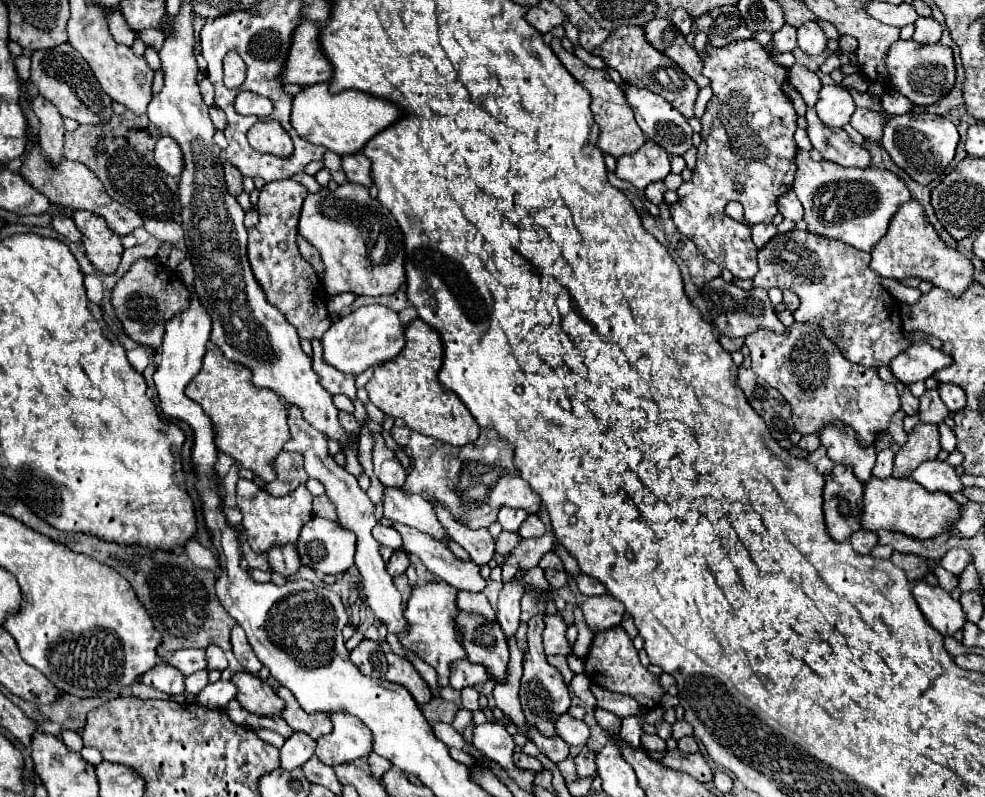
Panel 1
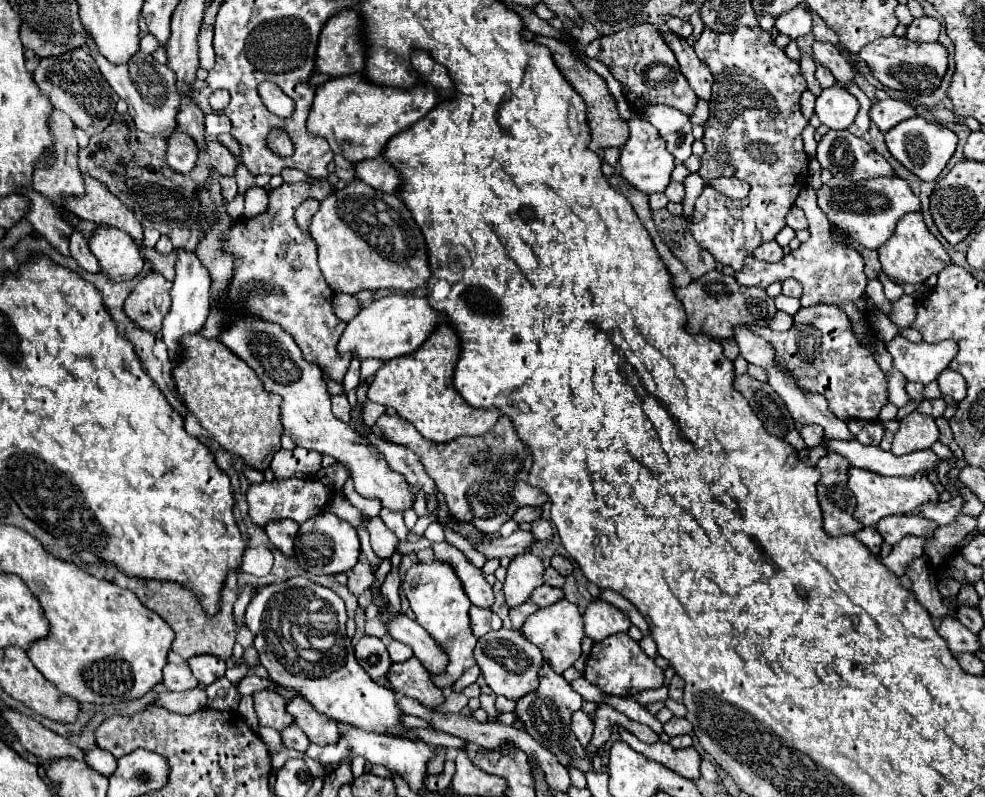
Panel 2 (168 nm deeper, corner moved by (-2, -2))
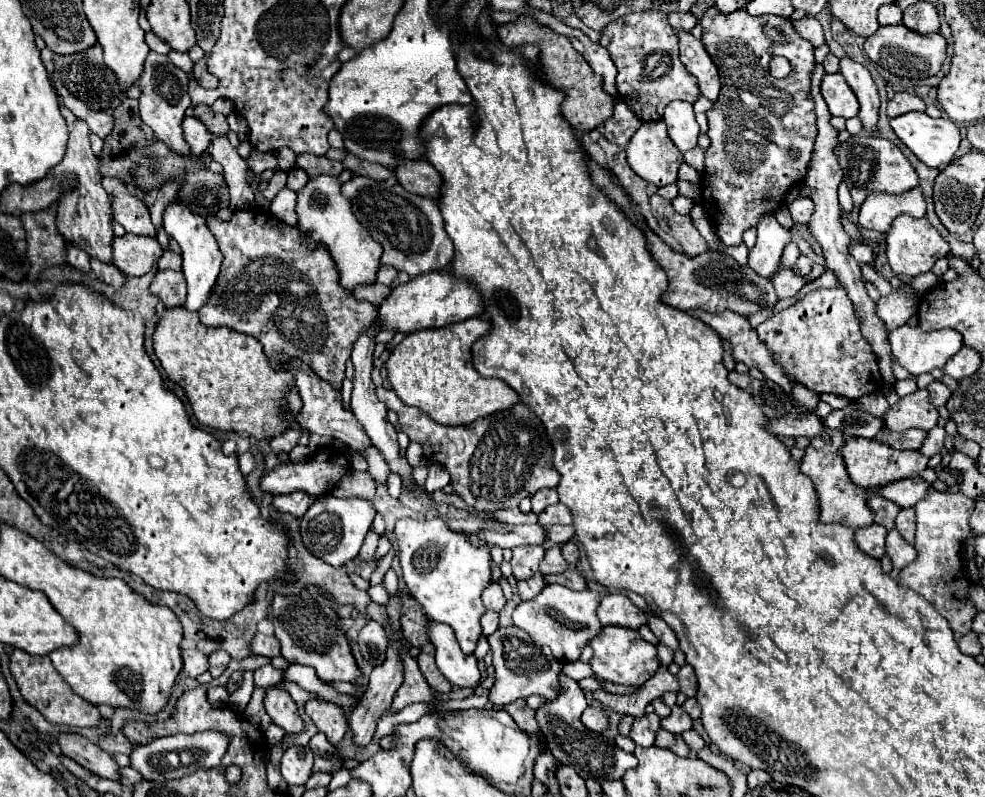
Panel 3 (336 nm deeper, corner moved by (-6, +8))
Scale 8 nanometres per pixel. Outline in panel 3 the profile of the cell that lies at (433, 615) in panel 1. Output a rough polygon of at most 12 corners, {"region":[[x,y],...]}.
{"region":[[443,519],[395,525],[403,581],[463,653],[483,637],[489,551]]}

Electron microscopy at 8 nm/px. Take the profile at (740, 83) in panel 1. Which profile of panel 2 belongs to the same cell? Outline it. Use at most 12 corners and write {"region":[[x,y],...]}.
{"region":[[761,27],[705,29],[715,77],[689,229],[717,261],[785,227],[807,185],[807,81]]}

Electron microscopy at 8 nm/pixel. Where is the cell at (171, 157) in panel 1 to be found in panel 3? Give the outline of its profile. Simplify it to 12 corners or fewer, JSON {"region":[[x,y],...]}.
{"region":[[185,117],[183,137],[193,157],[211,143],[209,129],[195,117]]}

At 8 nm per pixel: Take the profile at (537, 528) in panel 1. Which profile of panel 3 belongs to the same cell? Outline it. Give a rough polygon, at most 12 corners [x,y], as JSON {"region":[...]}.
{"region":[[563,503],[539,513],[541,525],[571,525],[571,513]]}

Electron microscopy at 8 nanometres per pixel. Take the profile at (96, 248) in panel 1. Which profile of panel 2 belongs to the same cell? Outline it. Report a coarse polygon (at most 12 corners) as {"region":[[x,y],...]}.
{"region":[[97,225],[91,253],[113,281],[137,277],[145,265],[123,231]]}

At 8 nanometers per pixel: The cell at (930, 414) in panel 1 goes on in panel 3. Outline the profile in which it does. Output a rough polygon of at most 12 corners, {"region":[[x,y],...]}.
{"region":[[941,381],[927,385],[929,401],[935,407],[945,405],[951,397]]}

